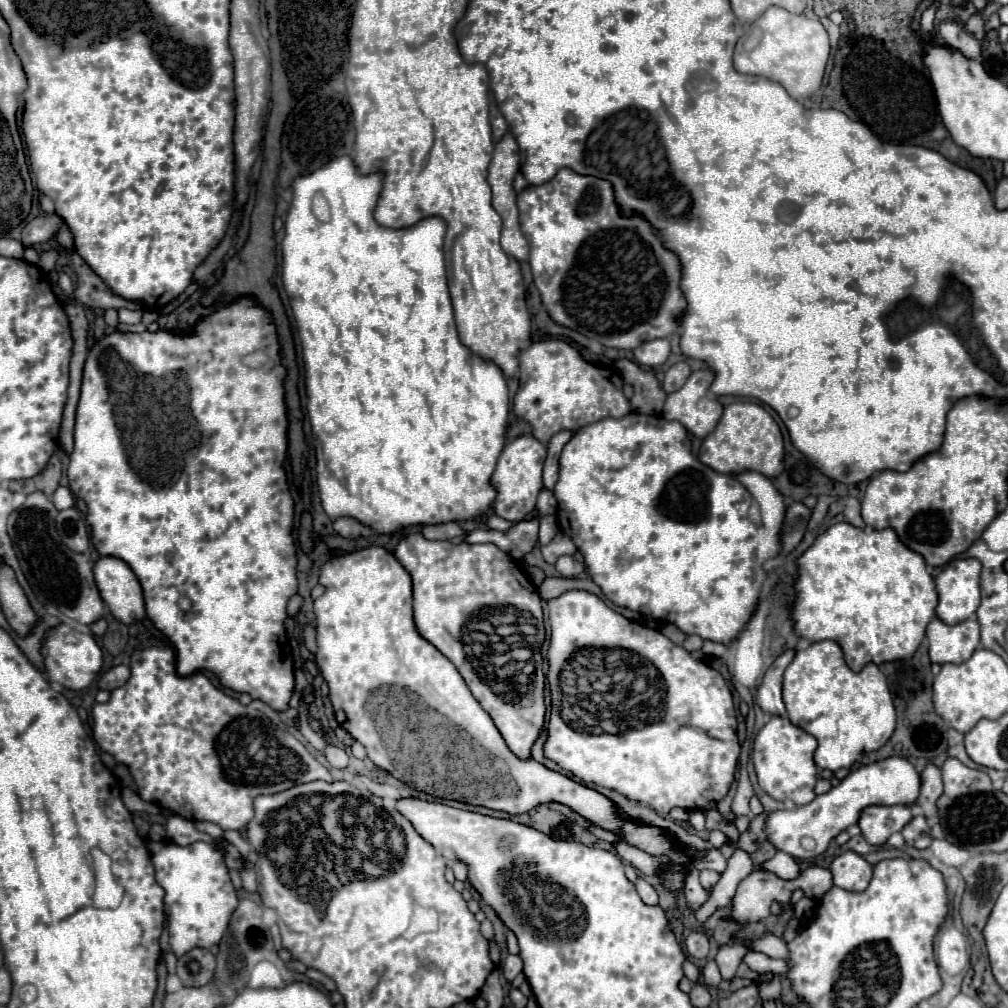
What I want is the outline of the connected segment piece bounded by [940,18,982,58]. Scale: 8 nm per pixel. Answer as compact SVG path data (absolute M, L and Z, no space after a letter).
M942 20L940 22L940 36L946 44L962 50L962 54L966 54L968 58L980 58L980 52L982 52L982 46L980 42L970 34L966 32L964 24L960 24L958 20Z

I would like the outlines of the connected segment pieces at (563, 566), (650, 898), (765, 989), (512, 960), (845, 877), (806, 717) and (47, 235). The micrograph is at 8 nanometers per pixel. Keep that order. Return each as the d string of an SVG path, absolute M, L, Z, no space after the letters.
M560 556L560 558L556 560L556 570L558 570L562 576L566 576L566 578L574 578L574 576L580 576L586 568L584 568L584 564L582 564L578 558L574 558L574 556Z
M638 880L636 882L636 890L638 890L638 894L640 894L644 904L648 904L648 906L656 906L658 904L658 894L656 894L656 890L648 882Z
M780 974L772 976L770 982L760 982L758 994L760 994L760 1000L782 1000L782 978L780 978Z
M508 954L502 972L504 972L504 978L506 978L508 982L512 982L512 980L522 972L522 958L520 958L520 956L512 956L512 954Z
M854 852L840 854L832 864L830 872L834 876L834 886L848 890L848 892L862 892L870 884L872 878L872 866Z
M834 640L814 642L798 650L784 674L784 704L790 722L818 740L814 762L824 770L854 766L864 754L880 750L896 726L896 710L886 676L876 664L866 664L862 672L852 672L844 662L842 648Z
M58 214L34 218L22 230L22 244L24 246L32 246L32 244L48 242L50 238L54 238L58 234L58 230L62 228L62 224L64 222L62 222L62 218Z

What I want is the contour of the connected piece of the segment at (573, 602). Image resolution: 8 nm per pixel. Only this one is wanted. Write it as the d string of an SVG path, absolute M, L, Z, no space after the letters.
M570 590L548 600L548 610L552 628L548 648L552 712L544 754L582 782L616 790L630 800L648 802L660 814L668 814L672 808L716 808L734 782L740 756L732 692L720 672L694 660L690 652L672 644L658 630L630 622L610 610L586 590Z

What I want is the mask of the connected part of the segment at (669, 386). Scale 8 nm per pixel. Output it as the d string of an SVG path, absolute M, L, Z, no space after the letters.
M678 362L678 364L670 366L670 368L666 370L666 376L664 376L664 382L662 382L664 392L670 394L670 392L674 392L674 390L680 390L680 388L684 386L686 378L690 376L690 372L692 372L692 370L690 370L690 366L688 366L686 362Z

